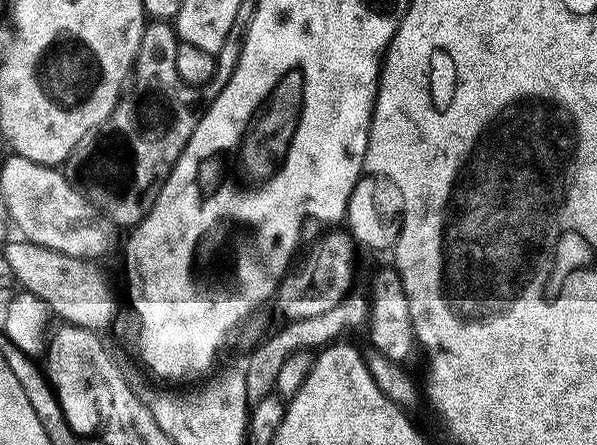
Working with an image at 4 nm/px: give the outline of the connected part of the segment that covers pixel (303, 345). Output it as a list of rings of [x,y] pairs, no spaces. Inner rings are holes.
[[[352,290],[348,295],[334,306],[334,310],[326,310],[326,314],[314,314],[314,318],[302,318],[285,323],[285,328],[281,332],[273,334],[269,340],[264,340],[248,356],[248,365],[242,369],[242,375],[246,382],[246,394],[249,401],[255,402],[273,395],[276,383],[278,382],[278,370],[286,363],[286,358],[290,354],[305,350],[320,350],[333,342],[339,341],[343,332],[348,332],[351,328],[360,328],[369,323],[370,320],[370,300],[358,290]]]

